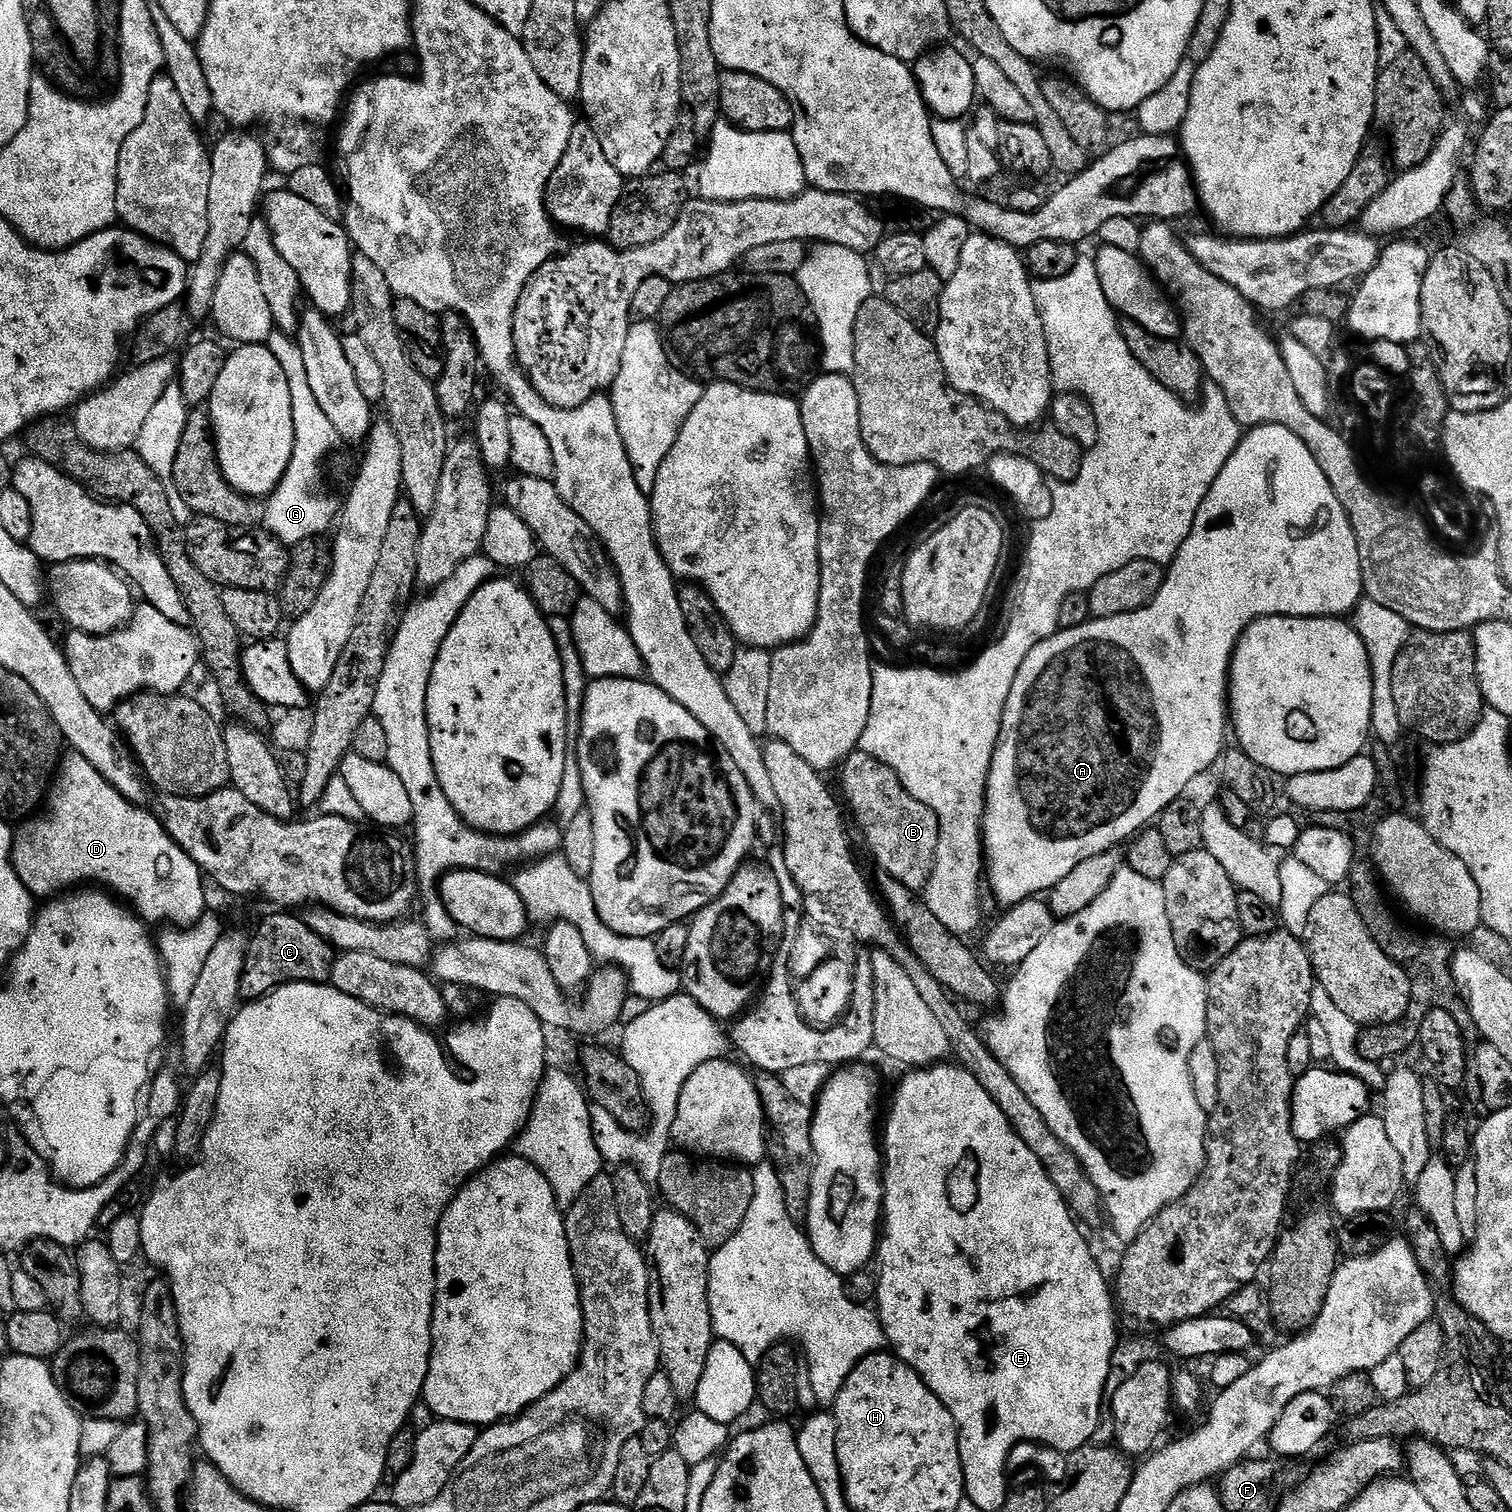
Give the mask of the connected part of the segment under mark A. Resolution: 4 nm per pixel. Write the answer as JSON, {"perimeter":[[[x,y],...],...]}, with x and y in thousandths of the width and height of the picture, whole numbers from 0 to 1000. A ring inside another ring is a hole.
{"perimeter":[[[835,280],[823,285],[816,300],[813,300],[811,308],[808,308],[808,313],[803,316],[803,321],[800,321],[800,327],[798,327],[798,332],[795,332],[792,343],[790,343],[790,348],[784,358],[782,358],[782,364],[779,364],[774,373],[772,374],[769,388],[761,399],[757,402],[739,406],[737,409],[723,409],[716,414],[701,415],[694,422],[687,425],[681,433],[679,433],[679,438],[676,438],[673,448],[671,448],[671,454],[668,454],[668,462],[665,462],[661,487],[653,513],[650,548],[652,585],[655,592],[657,590],[659,597],[663,599],[670,599],[695,591],[696,587],[700,586],[700,583],[702,583],[708,575],[710,575],[710,573],[718,570],[718,567],[724,567],[724,565],[733,563],[748,556],[752,551],[760,547],[771,533],[785,524],[783,523],[790,517],[791,513],[795,513],[801,505],[802,507],[806,503],[811,495],[810,483],[813,481],[813,474],[811,470],[812,446],[817,426],[823,415],[836,407],[886,409],[894,405],[902,394],[899,364],[893,343],[888,332],[885,332],[885,327],[880,324],[880,319],[877,319],[874,308],[872,308],[872,306],[869,306],[869,300],[864,298],[864,292],[861,292],[858,287],[853,287],[851,282]]]}

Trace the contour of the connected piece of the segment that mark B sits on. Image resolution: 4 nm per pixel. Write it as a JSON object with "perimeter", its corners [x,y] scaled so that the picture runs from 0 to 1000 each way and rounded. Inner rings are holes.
{"perimeter":[[[568,496],[563,497],[555,511],[566,545],[569,547],[581,574],[594,581],[594,583],[597,583],[597,586],[603,590],[610,591],[614,581],[616,580],[622,554],[622,544],[618,536],[607,530],[607,528],[599,522],[594,512],[591,512],[586,504],[582,504],[575,499]]]}

